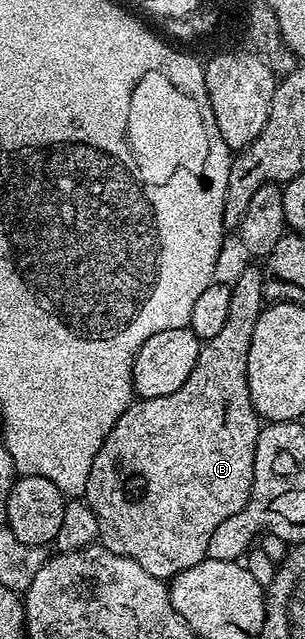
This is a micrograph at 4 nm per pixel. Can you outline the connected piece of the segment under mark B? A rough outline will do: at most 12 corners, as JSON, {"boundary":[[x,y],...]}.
{"boundary":[[261,268],[191,378],[134,399],[83,500],[156,580],[203,562],[253,488]]}

